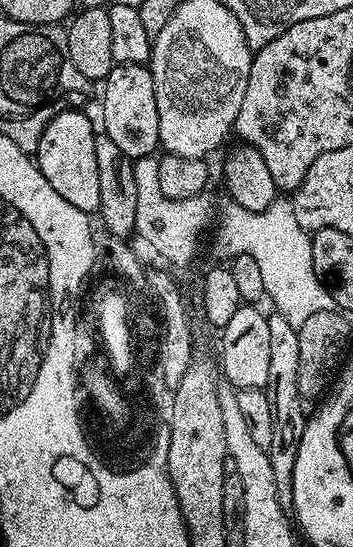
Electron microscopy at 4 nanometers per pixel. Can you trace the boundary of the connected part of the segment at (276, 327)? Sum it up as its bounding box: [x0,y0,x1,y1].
[267,313,306,505]

